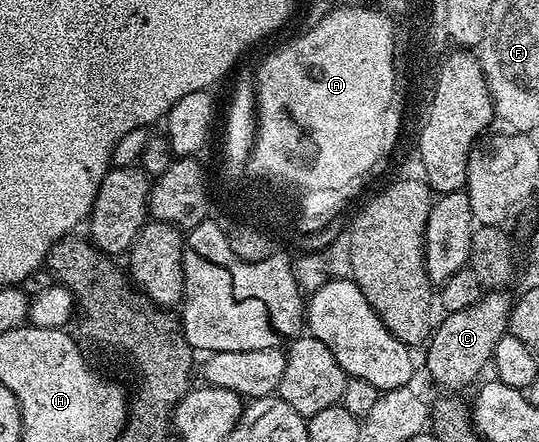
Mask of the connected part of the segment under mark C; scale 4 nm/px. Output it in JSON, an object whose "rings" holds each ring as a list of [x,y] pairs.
{"rings":[[[503,289],[488,290],[476,303],[469,305],[469,309],[452,311],[444,314],[440,323],[438,320],[425,347],[427,371],[433,382],[448,387],[451,390],[448,392],[459,393],[482,373],[483,366],[486,368],[490,364],[497,341],[509,331],[507,319],[511,315],[513,299],[507,293]]]}

